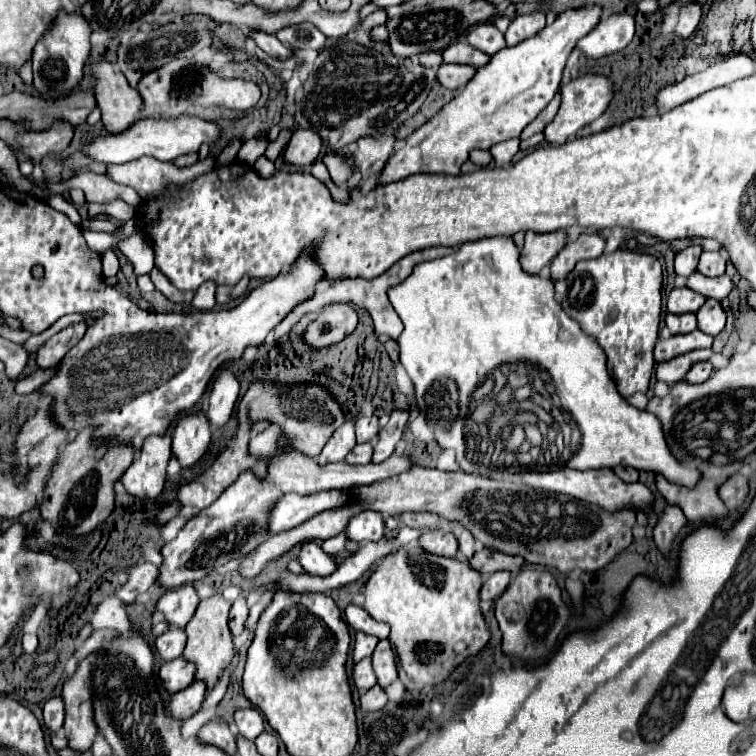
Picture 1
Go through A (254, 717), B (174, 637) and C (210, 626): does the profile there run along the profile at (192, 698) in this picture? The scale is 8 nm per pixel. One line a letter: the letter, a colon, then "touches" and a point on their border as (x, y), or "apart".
A: apart
B: apart
C: touches (201, 684)

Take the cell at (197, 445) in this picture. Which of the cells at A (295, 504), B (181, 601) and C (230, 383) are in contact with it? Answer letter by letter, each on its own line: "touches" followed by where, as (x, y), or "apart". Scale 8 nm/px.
A: apart
B: apart
C: touches (208, 420)

